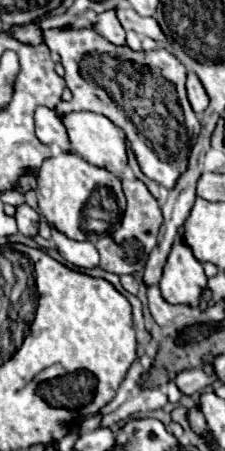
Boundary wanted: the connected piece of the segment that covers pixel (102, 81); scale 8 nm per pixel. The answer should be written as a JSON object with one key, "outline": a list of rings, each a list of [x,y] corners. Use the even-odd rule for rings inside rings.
{"outline":[[[60,26],[60,28],[44,30],[42,36],[44,36],[44,44],[46,44],[52,52],[58,52],[58,54],[60,54],[62,66],[64,66],[64,70],[66,70],[66,86],[72,90],[72,100],[70,100],[70,102],[60,102],[60,104],[56,106],[56,112],[58,112],[58,114],[66,114],[66,112],[74,112],[74,110],[88,110],[88,112],[104,114],[106,118],[110,118],[110,120],[124,132],[124,138],[130,142],[130,148],[132,148],[132,152],[134,152],[134,156],[136,156],[142,172],[144,172],[150,180],[154,180],[154,182],[158,182],[158,184],[162,184],[162,186],[166,186],[166,188],[172,188],[172,186],[176,184],[178,176],[186,170],[188,146],[192,148],[192,144],[196,142],[196,136],[198,136],[198,132],[200,132],[200,120],[196,118],[196,114],[194,114],[194,110],[192,110],[192,106],[190,106],[190,102],[188,102],[188,98],[186,98],[186,68],[184,68],[184,64],[182,64],[174,54],[170,54],[168,50],[162,50],[162,48],[150,50],[150,52],[144,52],[144,50],[138,50],[138,52],[136,52],[136,50],[132,50],[132,48],[128,48],[128,46],[116,46],[116,44],[108,42],[104,36],[100,36],[100,34],[96,32],[96,28],[70,28],[70,26]],[[90,52],[98,52],[98,54],[102,54],[102,56],[116,56],[116,58],[120,58],[120,60],[130,60],[130,62],[134,62],[134,64],[150,66],[152,72],[148,72],[148,70],[142,70],[142,72],[140,72],[140,70],[126,70],[126,72],[122,72],[122,70],[120,70],[120,60],[82,60],[82,56],[84,56],[84,54],[90,54]]]}

